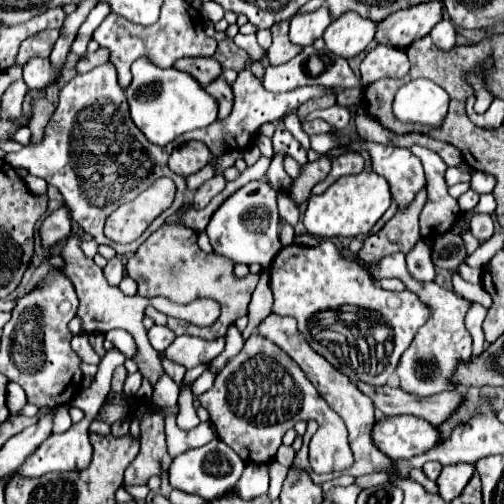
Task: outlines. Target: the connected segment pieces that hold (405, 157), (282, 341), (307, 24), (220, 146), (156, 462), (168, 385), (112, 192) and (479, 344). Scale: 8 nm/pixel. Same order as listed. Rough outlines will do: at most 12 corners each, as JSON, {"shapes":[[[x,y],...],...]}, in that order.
{"shapes":[[[353,141],[390,184],[398,208],[424,188],[420,160],[408,148]],[[268,314],[258,334],[280,346],[338,412],[354,452],[350,476],[390,472],[372,444],[374,406],[310,348],[292,318]],[[320,6],[290,20],[290,40],[312,46],[322,38],[332,18]],[[244,68],[228,122],[196,130],[210,150],[248,146],[246,128],[282,118],[310,98],[340,90],[304,86],[268,92]],[[142,418],[142,448],[126,468],[124,486],[146,484],[172,464],[164,418]],[[166,374],[154,386],[152,402],[158,407],[176,404],[180,386]],[[112,62],[60,90],[42,144],[6,154],[56,186],[98,244],[106,216],[160,176],[172,148],[132,124]],[[472,302],[466,328],[474,338],[474,354],[484,350],[482,332],[486,308]]]}

